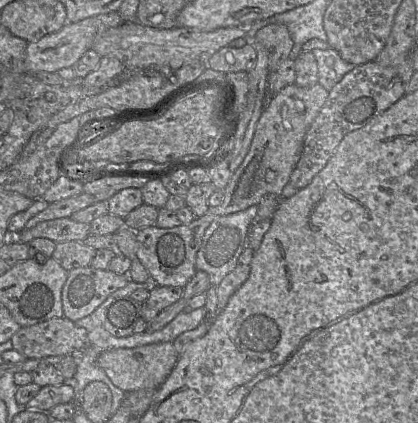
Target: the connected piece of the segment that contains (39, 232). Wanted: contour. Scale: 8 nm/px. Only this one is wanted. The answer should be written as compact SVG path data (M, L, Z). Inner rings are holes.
M65 217L39 222L34 227L23 229L15 235L9 235L9 240L29 243L35 238L48 238L55 243L59 243L83 241L88 235L90 235L89 224Z

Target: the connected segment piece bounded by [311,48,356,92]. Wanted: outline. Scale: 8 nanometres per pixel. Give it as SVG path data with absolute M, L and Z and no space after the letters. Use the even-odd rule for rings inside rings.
M313 49L318 66L318 84L328 92L356 65L344 61L334 49Z

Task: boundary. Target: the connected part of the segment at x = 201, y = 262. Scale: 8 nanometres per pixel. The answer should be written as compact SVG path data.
M253 205L245 210L217 216L210 223L200 238L196 250L195 267L209 275L211 286L218 286L222 279L234 269L244 248L249 247L247 242L248 228L257 214L258 206Z

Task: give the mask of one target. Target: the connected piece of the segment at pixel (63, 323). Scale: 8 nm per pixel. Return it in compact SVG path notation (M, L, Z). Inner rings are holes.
M54 317L35 325L20 327L10 338L13 350L27 359L81 353L88 332L66 317Z

